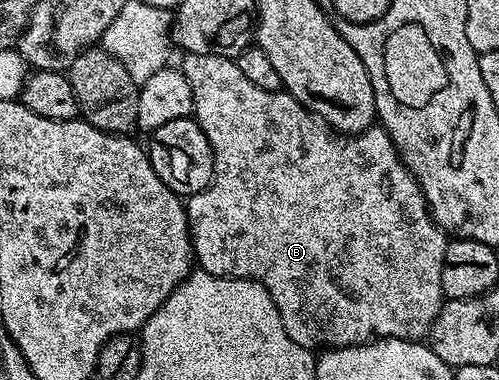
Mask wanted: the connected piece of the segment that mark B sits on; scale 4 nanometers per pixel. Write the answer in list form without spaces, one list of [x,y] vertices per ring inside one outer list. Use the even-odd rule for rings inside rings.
[[[189,54],[183,58],[182,70],[186,81],[190,81],[192,115],[202,133],[206,133],[206,141],[210,141],[214,157],[212,181],[208,188],[191,196],[186,203],[188,230],[199,270],[227,279],[252,279],[263,285],[282,317],[282,325],[288,336],[298,345],[309,349],[353,347],[359,343],[370,343],[373,339],[423,340],[432,327],[434,317],[438,317],[440,304],[445,302],[442,265],[446,235],[436,226],[422,189],[383,127],[373,125],[357,135],[333,133],[287,91],[281,89],[271,92],[254,85],[254,81],[250,81],[250,77],[244,76],[242,69],[238,69],[235,59],[221,55]]]

